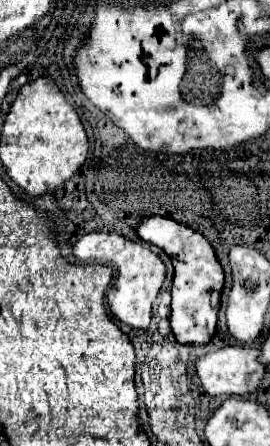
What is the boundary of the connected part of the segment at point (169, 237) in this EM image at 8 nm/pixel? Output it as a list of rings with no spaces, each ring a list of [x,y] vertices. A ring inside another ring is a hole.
[[[146,216],[136,226],[140,238],[160,246],[174,264],[170,328],[180,344],[208,344],[216,332],[216,314],[220,306],[220,292],[224,286],[224,272],[210,242],[192,228],[164,216]]]

